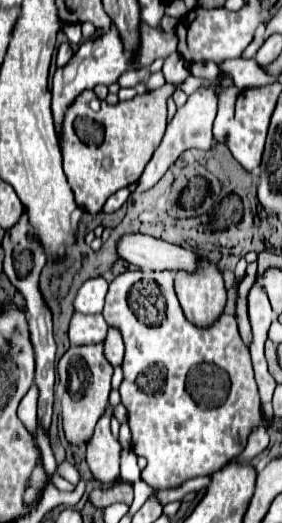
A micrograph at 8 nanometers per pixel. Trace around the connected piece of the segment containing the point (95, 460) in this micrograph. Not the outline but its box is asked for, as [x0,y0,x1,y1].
[86,406,122,488]

